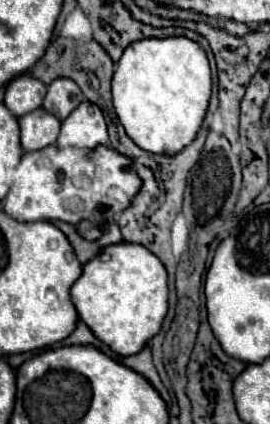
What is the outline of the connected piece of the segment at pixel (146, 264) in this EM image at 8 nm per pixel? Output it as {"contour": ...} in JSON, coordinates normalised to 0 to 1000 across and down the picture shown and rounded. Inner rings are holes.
{"contour":[[[489,571],[407,575],[378,590],[370,604],[348,604],[311,623],[304,651],[274,665],[259,698],[296,755],[319,759],[326,774],[430,835],[481,840],[519,830],[600,769],[600,755],[622,736],[622,651],[593,608],[578,608],[578,599],[556,590],[533,590],[533,580],[489,580]]]}

